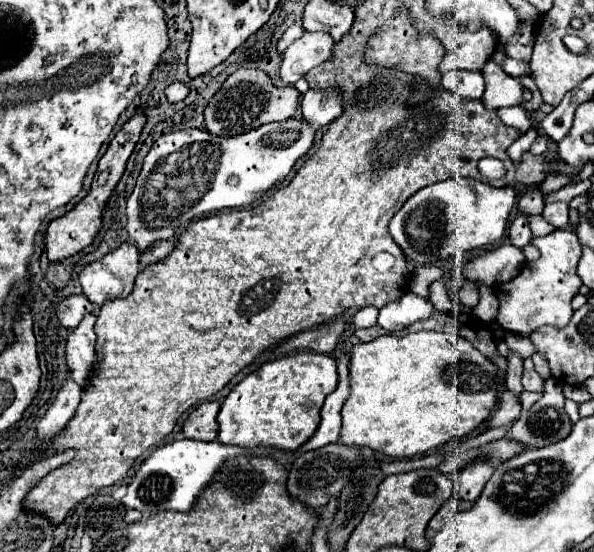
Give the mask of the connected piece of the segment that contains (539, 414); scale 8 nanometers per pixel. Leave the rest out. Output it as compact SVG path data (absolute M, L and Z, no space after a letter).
M553 377L545 381L543 397L511 425L507 439L523 447L537 449L557 443L569 435L573 423L563 409L563 385Z

